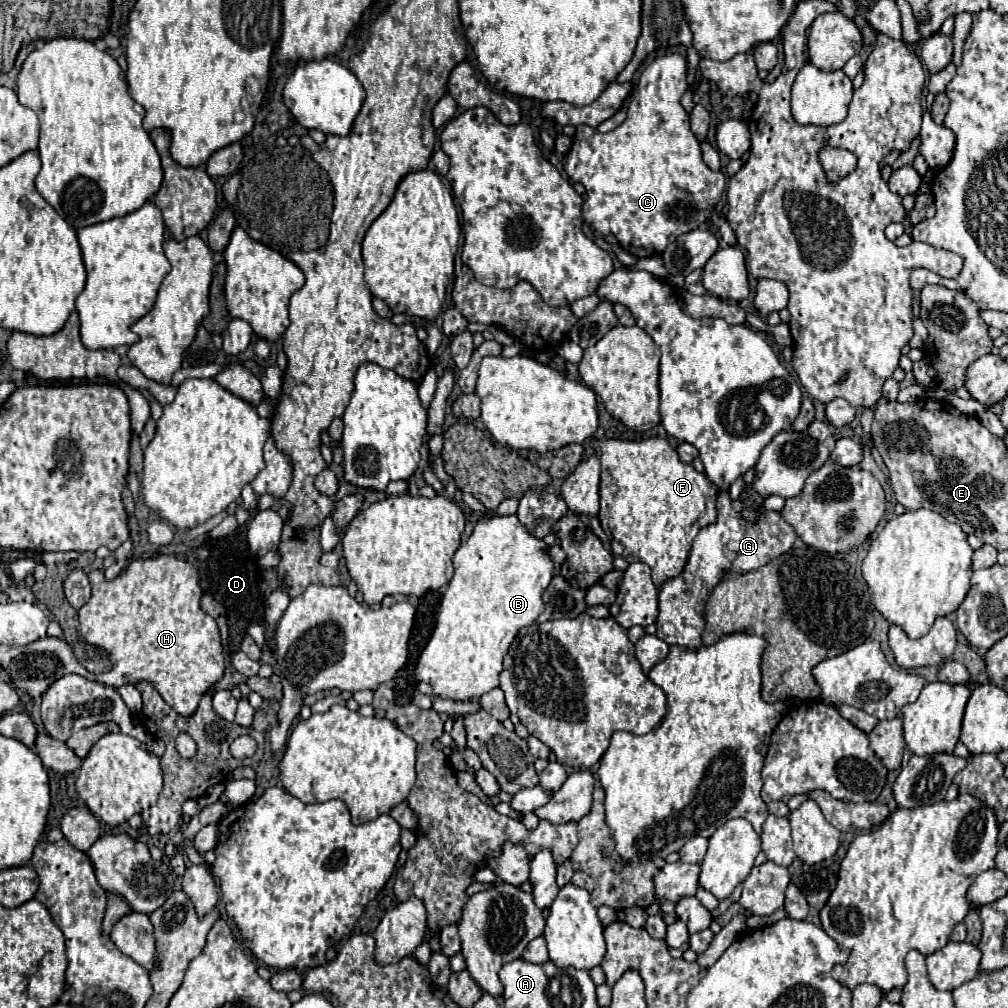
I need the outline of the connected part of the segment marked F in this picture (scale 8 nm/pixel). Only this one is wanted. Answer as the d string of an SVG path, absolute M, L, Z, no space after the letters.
M647 438L647 440L605 440L601 446L601 510L599 520L603 530L611 538L611 552L625 558L627 562L647 562L653 572L655 586L661 586L665 580L675 578L683 572L693 538L697 532L715 522L715 498L717 488L705 480L705 474L697 472L691 464L679 460L677 450L665 438Z

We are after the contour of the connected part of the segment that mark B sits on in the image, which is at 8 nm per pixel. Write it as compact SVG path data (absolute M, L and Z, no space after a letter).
M491 512L489 518L481 518L471 536L459 546L453 556L455 574L437 610L435 632L417 660L417 680L429 682L437 696L451 700L477 698L499 686L497 678L501 674L501 664L511 642L523 626L535 624L537 616L543 612L543 592L553 578L555 566L549 548L551 546L547 546L541 538L535 538L529 528L525 528L517 520L515 514L499 516Z

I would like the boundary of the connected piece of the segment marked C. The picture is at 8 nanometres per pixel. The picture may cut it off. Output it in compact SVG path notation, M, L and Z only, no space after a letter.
M679 54L655 58L641 74L631 96L627 118L615 130L601 134L589 126L577 126L573 146L565 154L565 172L587 190L581 218L599 234L613 234L635 258L661 254L677 236L699 228L725 190L723 172L713 172L701 158L701 146L689 128L689 114L679 104L687 90L687 60Z

